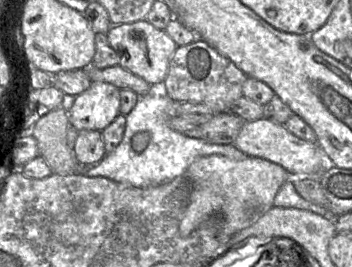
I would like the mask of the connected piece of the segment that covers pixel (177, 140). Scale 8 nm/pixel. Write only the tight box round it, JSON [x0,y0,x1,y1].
[79,82,247,187]

